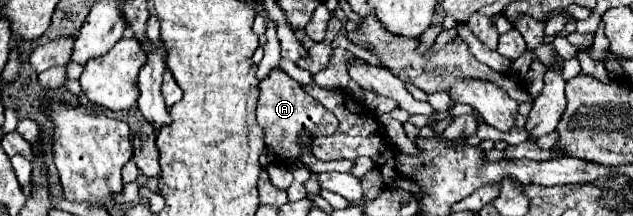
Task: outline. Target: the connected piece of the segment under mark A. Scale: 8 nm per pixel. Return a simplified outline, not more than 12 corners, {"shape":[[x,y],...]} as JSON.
{"shape":[[280,68],[260,82],[256,118],[280,164],[300,130],[330,136],[336,116]]}

